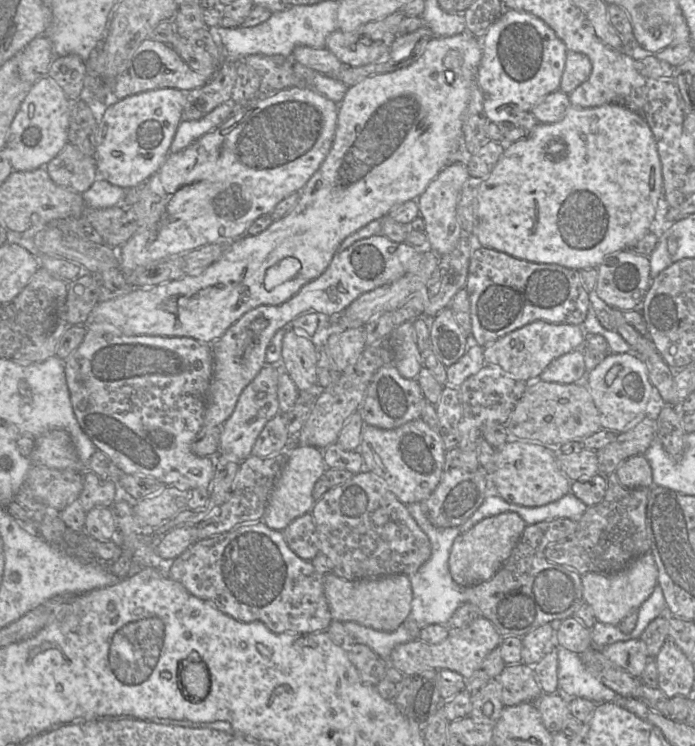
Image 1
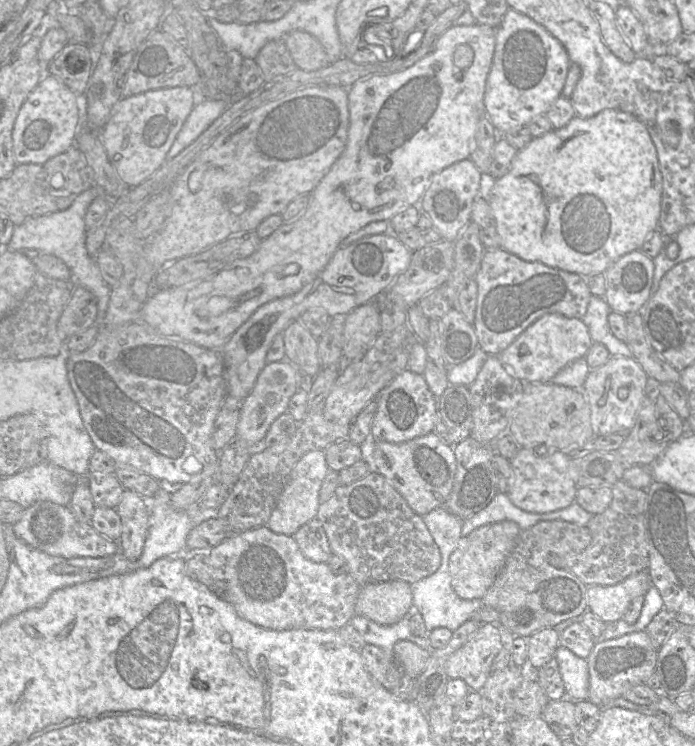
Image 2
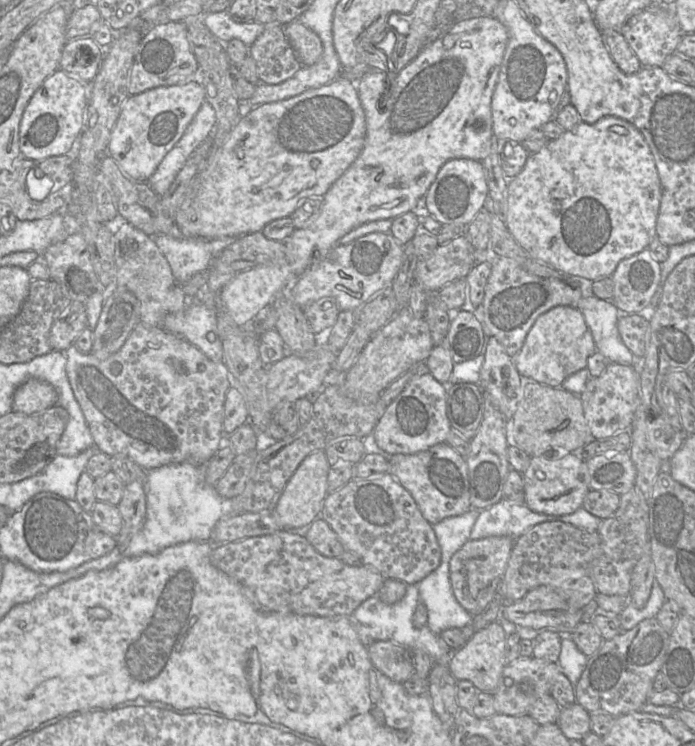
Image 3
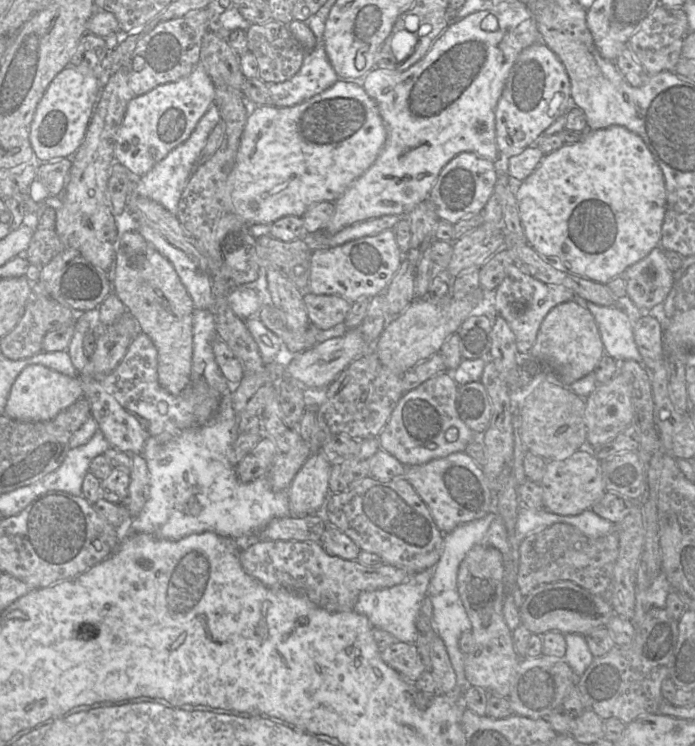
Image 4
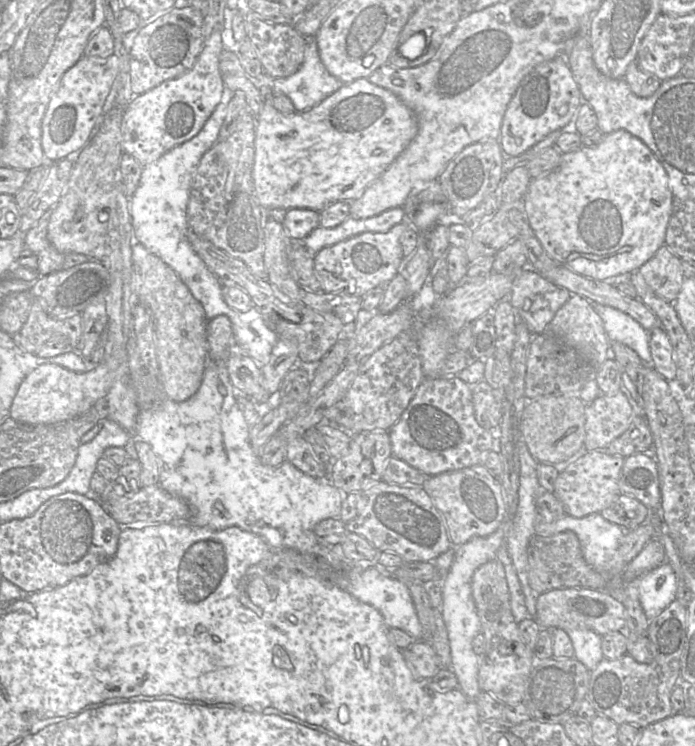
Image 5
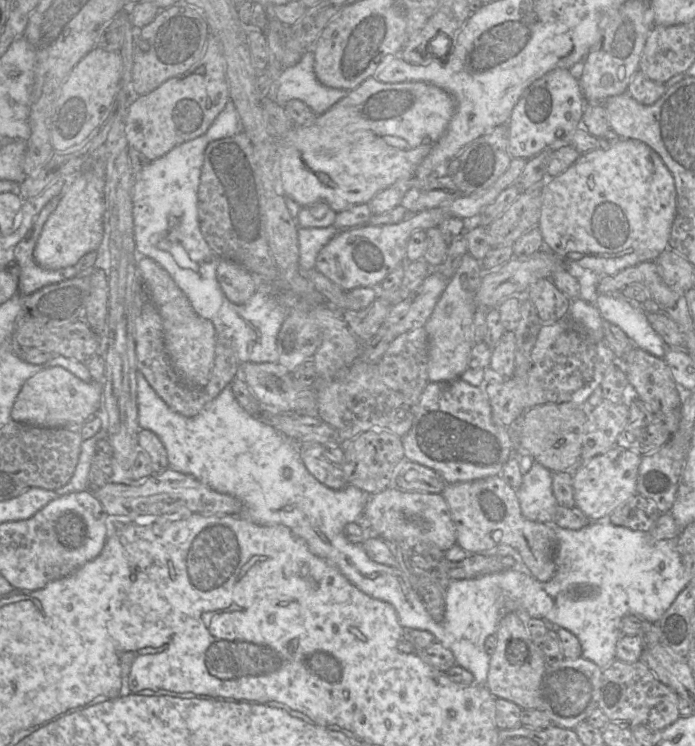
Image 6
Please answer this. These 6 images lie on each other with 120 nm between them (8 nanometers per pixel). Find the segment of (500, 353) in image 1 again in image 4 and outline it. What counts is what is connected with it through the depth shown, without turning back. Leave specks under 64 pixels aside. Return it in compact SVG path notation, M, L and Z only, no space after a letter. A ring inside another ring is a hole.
M572 299L552 308L543 319L530 353L565 386L590 374L605 354L599 329L591 312Z

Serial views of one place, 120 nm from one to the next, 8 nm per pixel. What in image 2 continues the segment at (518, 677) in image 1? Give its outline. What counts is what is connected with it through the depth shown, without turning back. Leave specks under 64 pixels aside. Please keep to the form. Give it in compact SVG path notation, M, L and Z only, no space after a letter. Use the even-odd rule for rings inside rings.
M524 681L513 694L513 707L517 716L542 717L549 699L538 681Z

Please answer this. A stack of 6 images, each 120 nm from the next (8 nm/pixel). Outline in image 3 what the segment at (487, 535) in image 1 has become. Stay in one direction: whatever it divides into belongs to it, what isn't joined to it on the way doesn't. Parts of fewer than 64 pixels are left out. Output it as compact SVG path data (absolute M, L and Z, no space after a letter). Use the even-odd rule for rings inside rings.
M490 536L469 539L450 559L449 578L458 603L473 617L482 612L498 592L516 539Z

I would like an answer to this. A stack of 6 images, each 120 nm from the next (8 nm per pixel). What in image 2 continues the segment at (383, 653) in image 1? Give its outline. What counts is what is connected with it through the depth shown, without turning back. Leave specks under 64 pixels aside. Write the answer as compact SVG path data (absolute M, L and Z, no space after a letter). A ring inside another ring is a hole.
M355 614L349 623L353 625L367 644L376 645L383 650L393 652L395 643L401 640L411 641L423 649L430 650L428 634L414 636L410 631L409 618L410 614L407 614L395 624L381 625Z

